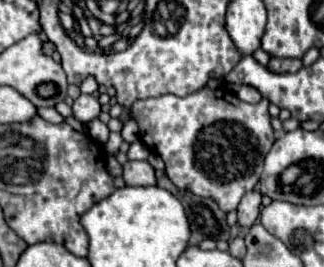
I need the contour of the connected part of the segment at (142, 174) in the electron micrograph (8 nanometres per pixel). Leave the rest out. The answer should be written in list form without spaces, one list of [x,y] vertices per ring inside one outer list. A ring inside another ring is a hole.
[[[127,160],[123,164],[123,180],[127,186],[153,186],[155,184],[155,170],[149,162]]]

